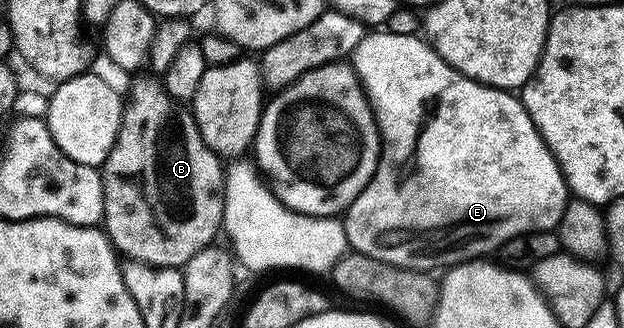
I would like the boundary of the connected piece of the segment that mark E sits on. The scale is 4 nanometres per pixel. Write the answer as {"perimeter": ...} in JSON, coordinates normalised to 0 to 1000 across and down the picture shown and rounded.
{"perimeter":[[[601,88],[583,104],[582,122],[569,140],[566,201],[569,226],[575,232],[575,250],[582,256],[582,274],[588,280],[588,311],[601,345],[601,381],[607,390],[611,415],[611,457],[607,506],[603,509],[598,540],[588,555],[582,585],[563,616],[548,671],[564,768],[590,777],[638,814],[697,820],[691,814],[704,814],[708,802],[728,808],[744,793],[761,796],[769,784],[785,780],[780,777],[785,765],[798,768],[819,729],[894,695],[896,665],[901,662],[912,616],[909,558],[902,549],[902,530],[896,524],[896,506],[883,476],[881,454],[864,415],[864,396],[854,381],[848,345],[827,293],[825,302],[819,293],[824,287],[817,274],[780,265],[761,241],[745,235],[732,210],[721,204],[697,159],[689,128],[679,125],[671,107],[638,107],[619,88]]]}

